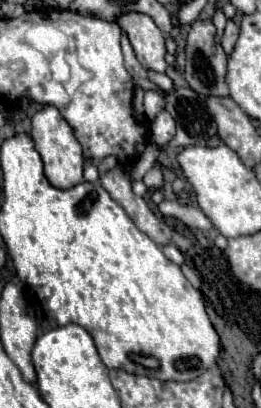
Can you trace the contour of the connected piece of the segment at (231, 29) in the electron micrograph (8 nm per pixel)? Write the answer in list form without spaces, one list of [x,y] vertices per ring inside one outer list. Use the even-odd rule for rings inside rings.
[[[227,19],[227,25],[225,25],[225,31],[223,31],[223,39],[221,39],[221,45],[223,45],[223,49],[225,49],[227,53],[231,53],[233,45],[235,45],[235,41],[237,41],[237,33],[239,33],[237,23],[235,23],[233,19]]]

